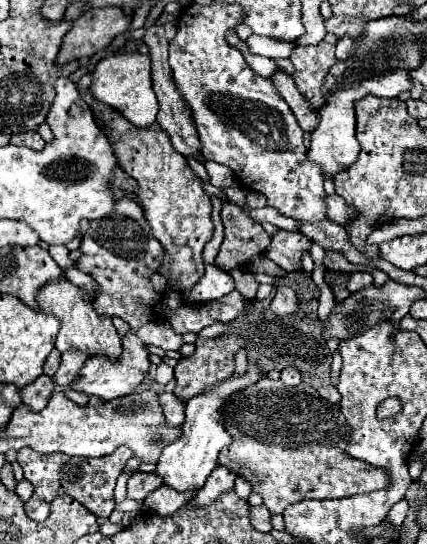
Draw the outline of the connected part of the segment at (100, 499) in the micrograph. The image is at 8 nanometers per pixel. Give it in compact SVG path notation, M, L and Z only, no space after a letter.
M119 446L111 456L101 456L101 458L79 458L79 456L65 456L61 452L57 454L39 454L31 448L23 448L17 454L17 462L21 464L25 478L35 486L33 496L29 498L29 502L25 502L25 514L35 520L35 522L43 522L49 516L49 504L55 496L59 494L69 494L73 496L77 502L81 502L89 512L93 512L95 516L109 516L115 508L115 498L113 498L113 488L115 482L119 478L119 474L123 472L127 460L133 454L129 452L129 448Z

